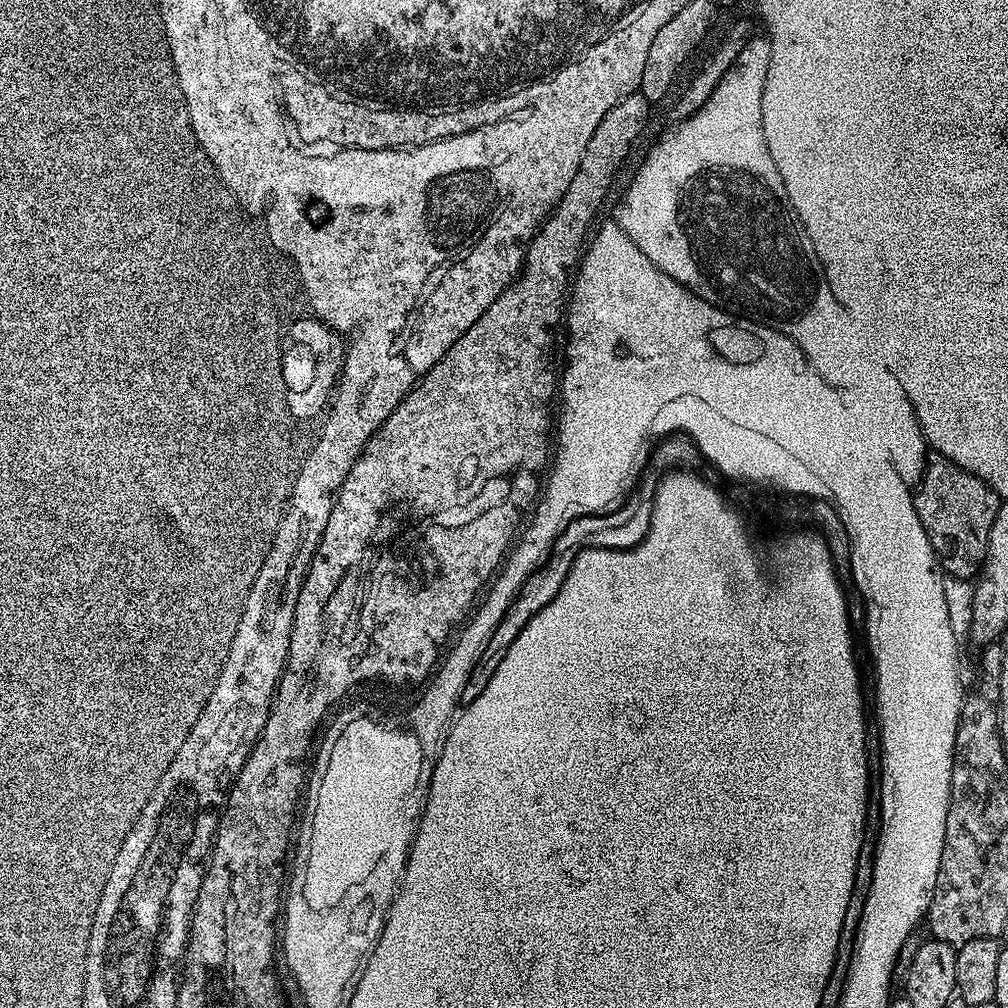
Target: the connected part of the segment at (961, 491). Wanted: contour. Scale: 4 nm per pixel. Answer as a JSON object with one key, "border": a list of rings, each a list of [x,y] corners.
{"border":[[[943,458],[929,459],[928,466],[924,469],[924,476],[920,479],[918,491],[914,496],[916,513],[926,530],[926,538],[930,538],[930,546],[934,550],[941,569],[951,579],[953,576],[956,580],[970,579],[971,581],[981,571],[984,556],[988,553],[990,530],[994,526],[994,518],[1002,503],[1000,497],[989,484],[982,482],[982,478],[962,470],[954,462]]]}

